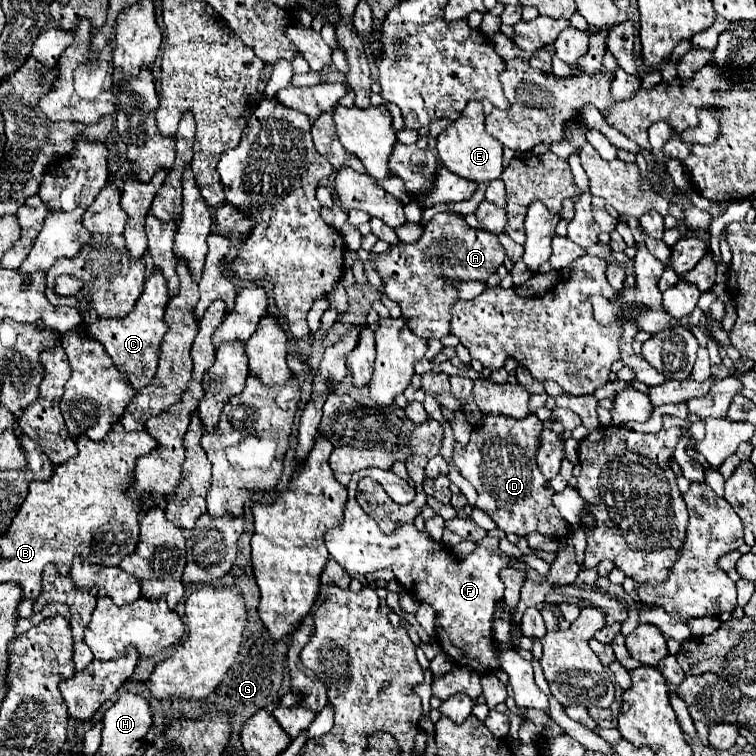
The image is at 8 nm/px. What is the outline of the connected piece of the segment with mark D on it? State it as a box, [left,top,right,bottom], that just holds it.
[450,413,570,539]

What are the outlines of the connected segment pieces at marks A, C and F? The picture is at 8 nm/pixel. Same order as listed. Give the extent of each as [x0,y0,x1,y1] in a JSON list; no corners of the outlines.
[[374,213,506,339],[88,269,170,391],[325,469,548,711]]

